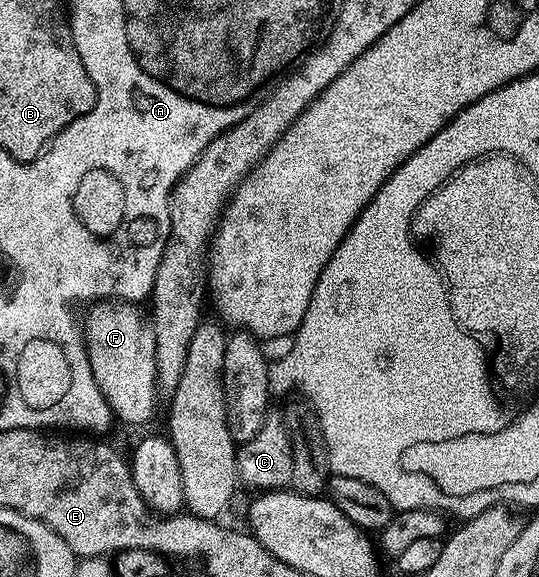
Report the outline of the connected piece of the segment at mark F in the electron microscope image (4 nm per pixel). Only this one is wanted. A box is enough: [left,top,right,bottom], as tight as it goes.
[82,300,158,424]

